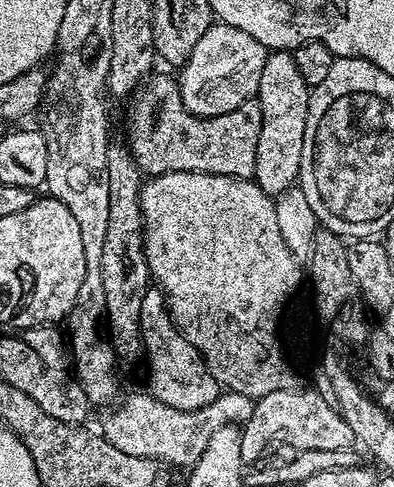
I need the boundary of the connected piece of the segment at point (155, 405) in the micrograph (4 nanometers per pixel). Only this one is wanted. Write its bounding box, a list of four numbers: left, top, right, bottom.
[102,390,253,470]

